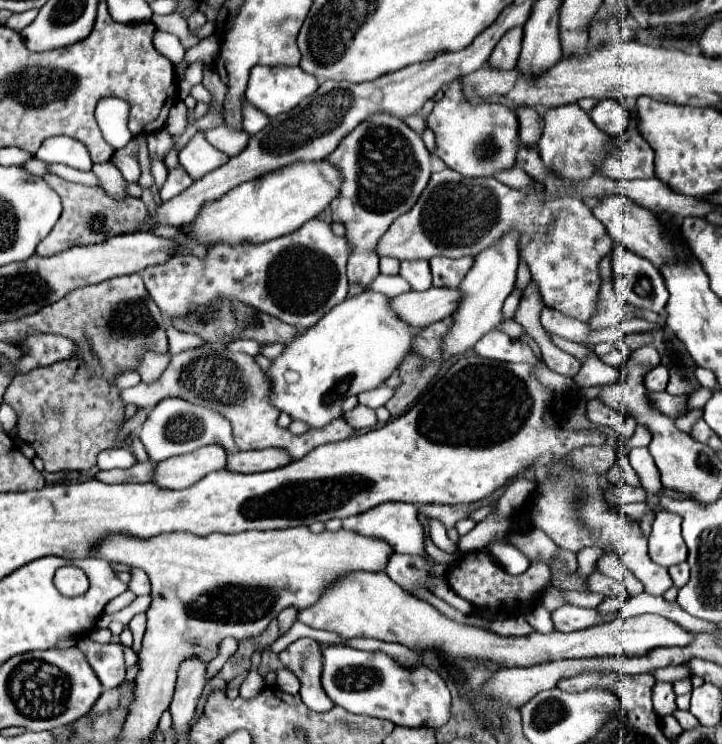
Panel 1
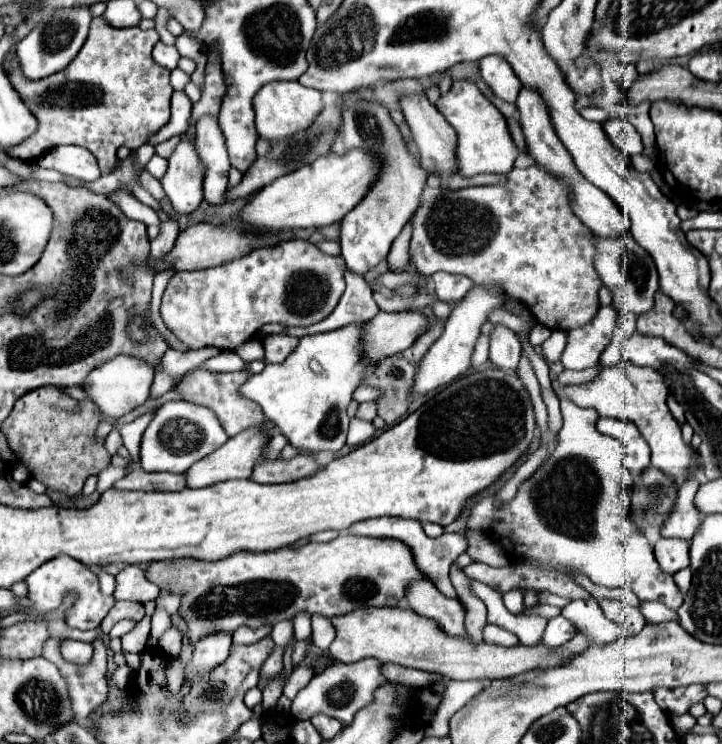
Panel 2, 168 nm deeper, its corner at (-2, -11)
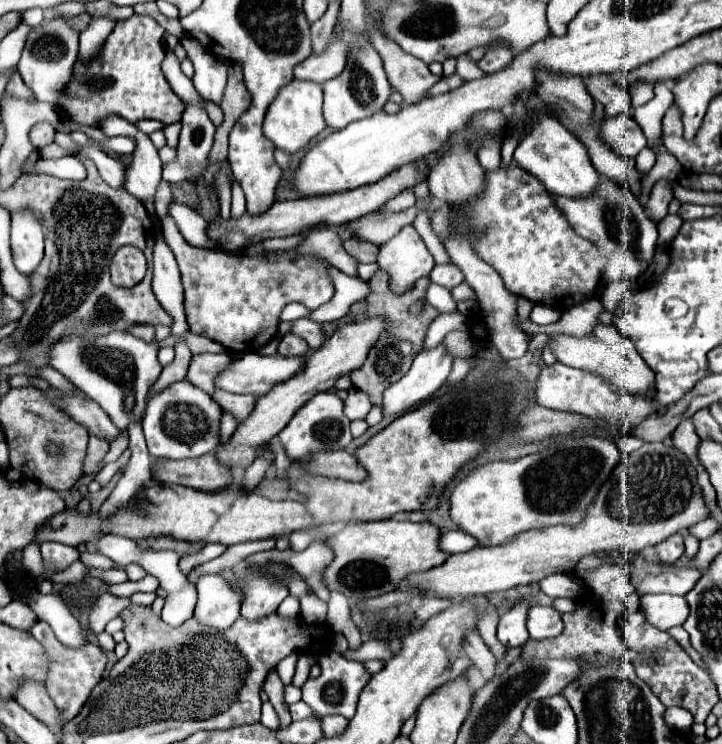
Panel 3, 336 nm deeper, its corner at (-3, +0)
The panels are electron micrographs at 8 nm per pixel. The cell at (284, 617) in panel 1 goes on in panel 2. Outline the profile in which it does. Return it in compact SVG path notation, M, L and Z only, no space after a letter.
M274 647L270 657L264 661L260 675L262 677L274 677L280 671L282 671L282 647Z

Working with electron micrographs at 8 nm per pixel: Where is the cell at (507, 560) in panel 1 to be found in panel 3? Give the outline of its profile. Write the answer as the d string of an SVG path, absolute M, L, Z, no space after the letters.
M521 600L511 610L501 614L499 626L497 626L497 638L507 648L517 648L527 642L527 638L529 638L527 628L525 628L527 610L529 610L529 604L525 600Z

